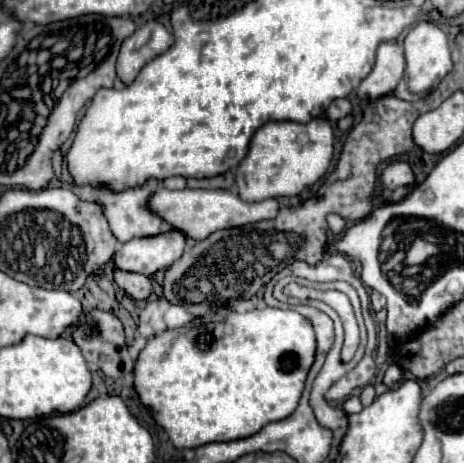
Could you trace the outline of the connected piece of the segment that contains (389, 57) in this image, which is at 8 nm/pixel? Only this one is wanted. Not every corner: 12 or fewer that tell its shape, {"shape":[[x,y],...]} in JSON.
{"shape":[[382,43],[360,99],[390,95],[404,75],[404,49]]}

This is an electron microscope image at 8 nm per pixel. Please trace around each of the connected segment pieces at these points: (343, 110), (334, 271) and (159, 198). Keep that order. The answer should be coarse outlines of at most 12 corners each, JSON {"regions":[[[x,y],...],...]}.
{"regions":[[[348,99],[330,103],[326,117],[338,121],[350,113]],[[344,255],[318,265],[294,261],[294,277],[310,281],[348,281],[370,313],[370,297]],[[228,189],[170,191],[148,207],[196,241],[274,219],[278,199],[246,203]]]}

